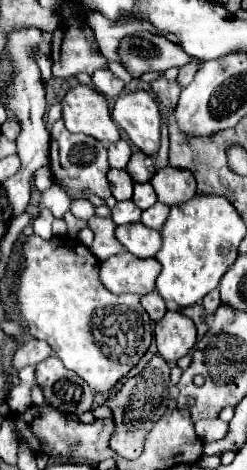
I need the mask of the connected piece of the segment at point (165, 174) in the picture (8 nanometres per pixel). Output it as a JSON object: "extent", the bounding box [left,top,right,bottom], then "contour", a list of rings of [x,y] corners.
{"extent":[150,166,196,206],"contour":[[[172,166],[158,170],[150,184],[156,190],[158,202],[164,202],[166,206],[180,206],[196,194],[194,176],[188,170],[174,170]]]}

